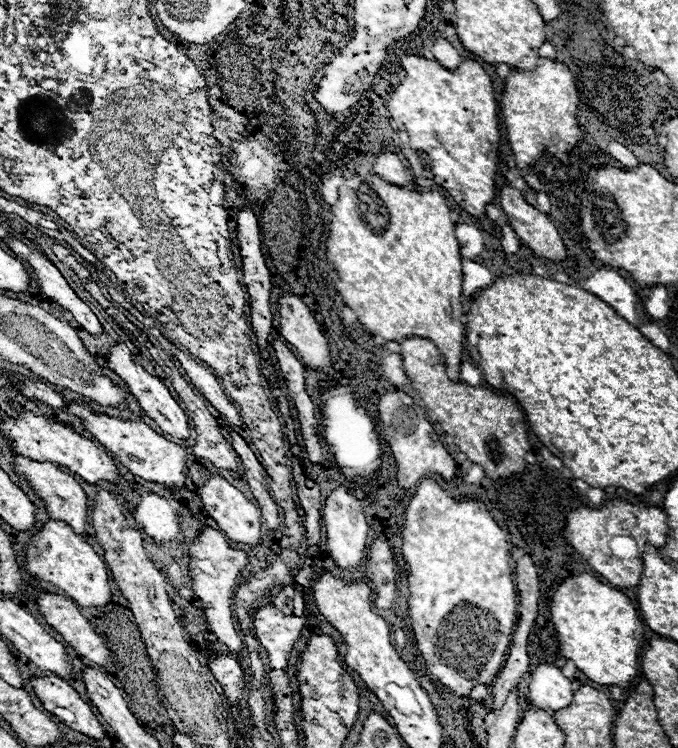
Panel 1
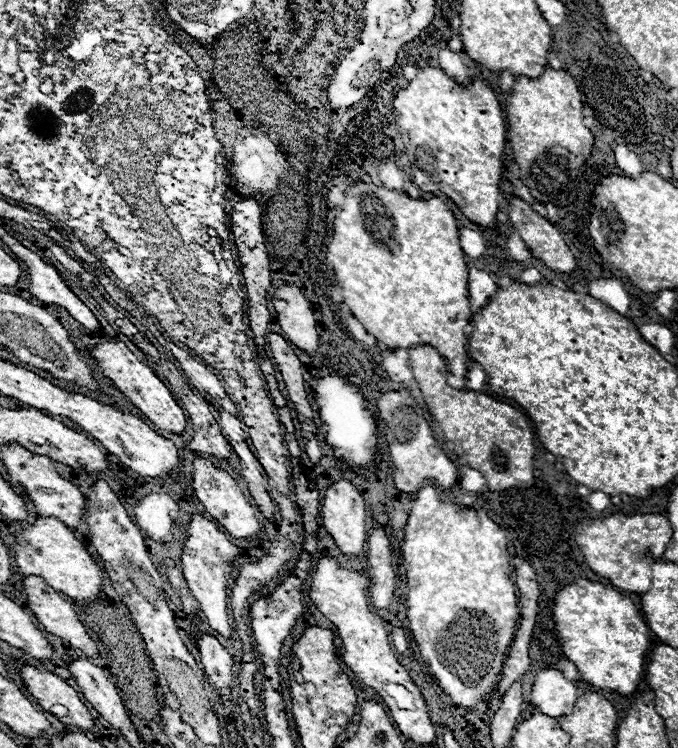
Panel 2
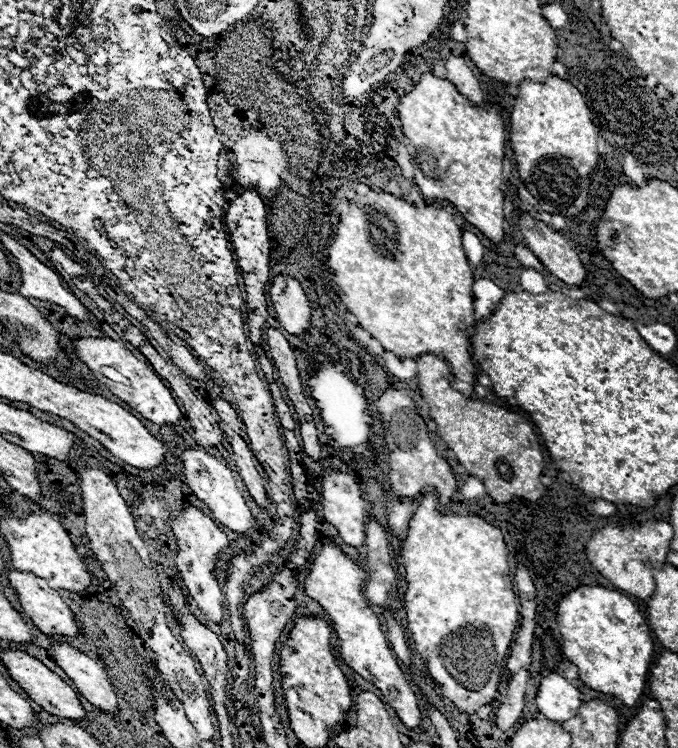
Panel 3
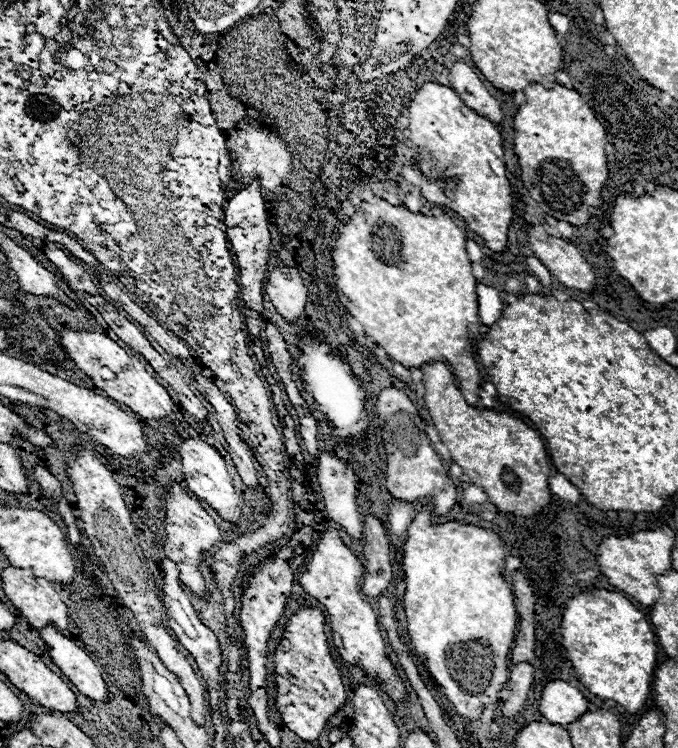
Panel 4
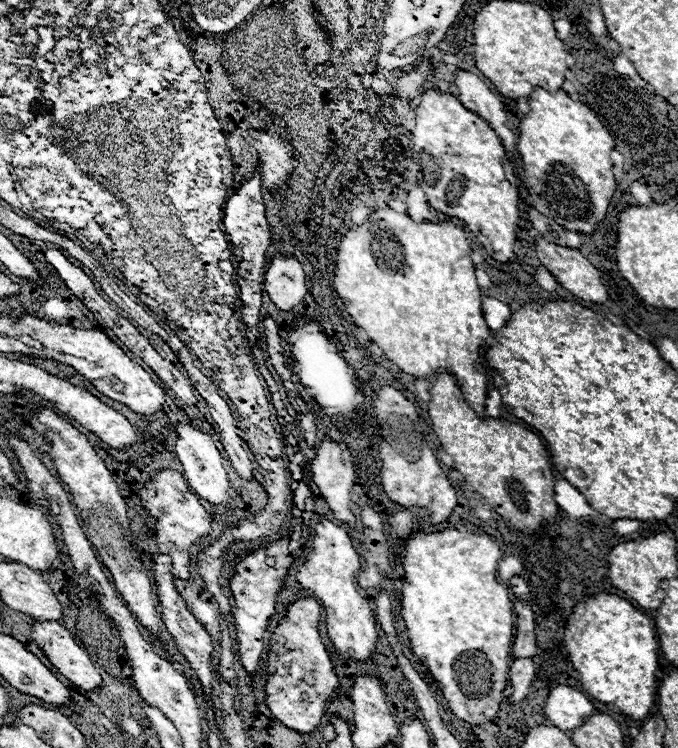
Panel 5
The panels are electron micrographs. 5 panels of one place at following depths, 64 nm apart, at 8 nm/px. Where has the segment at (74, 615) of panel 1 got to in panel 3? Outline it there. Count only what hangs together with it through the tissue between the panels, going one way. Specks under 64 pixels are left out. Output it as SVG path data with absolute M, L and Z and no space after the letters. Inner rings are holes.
M10 570L8 580L12 590L18 594L18 602L24 608L24 614L40 632L72 638L78 634L68 604L54 588L48 586L44 578L38 578L32 572Z

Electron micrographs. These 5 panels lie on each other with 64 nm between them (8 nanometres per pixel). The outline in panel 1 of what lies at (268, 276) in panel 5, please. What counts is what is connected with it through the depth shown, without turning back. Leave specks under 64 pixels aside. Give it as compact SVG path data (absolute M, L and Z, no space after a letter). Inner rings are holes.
M282 292L276 310L280 312L282 338L296 348L308 368L328 374L332 370L328 342L302 298L292 292Z

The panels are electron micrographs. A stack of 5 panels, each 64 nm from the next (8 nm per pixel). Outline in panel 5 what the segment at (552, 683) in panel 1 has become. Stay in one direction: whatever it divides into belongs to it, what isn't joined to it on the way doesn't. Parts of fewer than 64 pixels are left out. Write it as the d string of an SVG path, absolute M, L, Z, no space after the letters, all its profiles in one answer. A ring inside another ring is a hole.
M562 684L550 690L550 696L544 706L548 724L560 728L562 732L570 732L572 728L584 724L584 720L588 720L588 716L592 716L594 710L596 708L588 700L588 696L584 696L576 688Z

